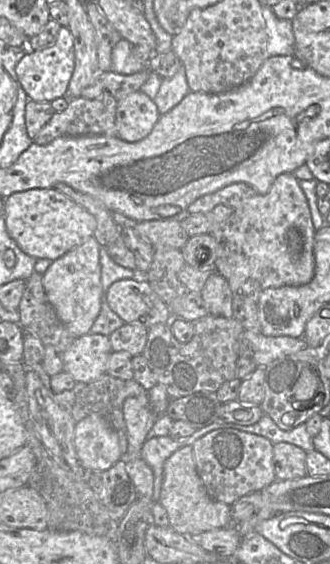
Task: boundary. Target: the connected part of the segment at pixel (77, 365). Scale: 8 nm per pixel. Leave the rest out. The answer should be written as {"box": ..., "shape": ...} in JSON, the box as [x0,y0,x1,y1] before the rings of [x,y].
{"box":[63,333,112,383],"shape":[[[87,333],[76,338],[63,354],[63,371],[70,374],[76,383],[89,383],[106,374],[108,359],[112,354],[109,336]]]}

